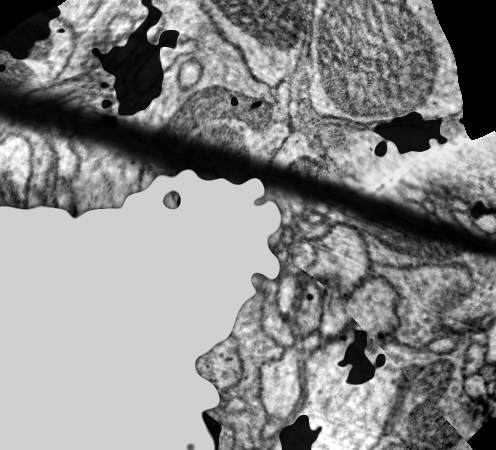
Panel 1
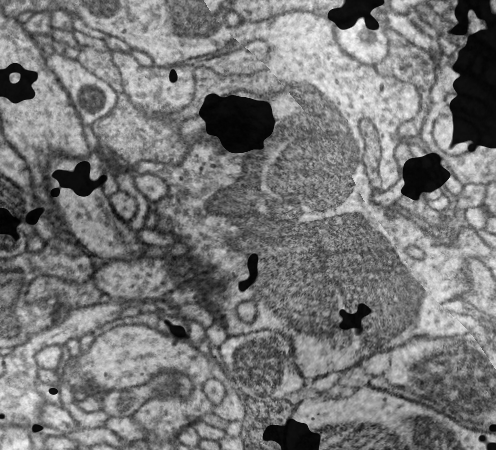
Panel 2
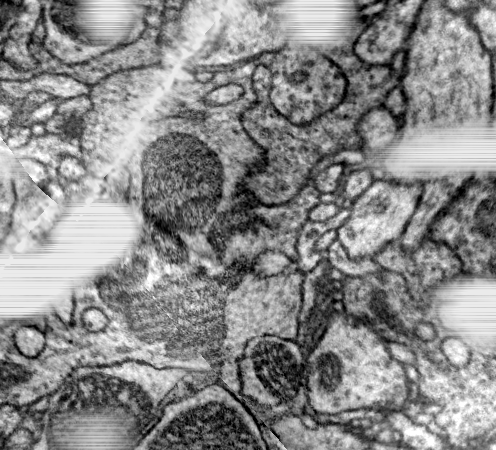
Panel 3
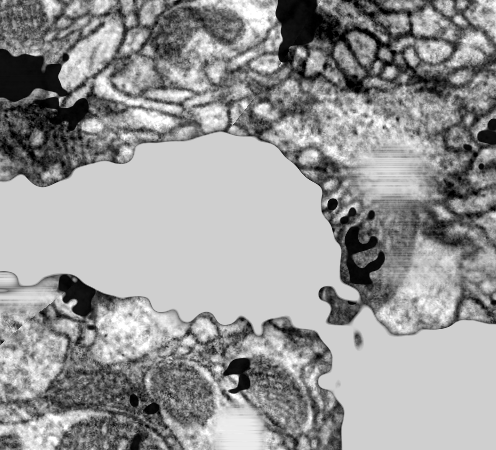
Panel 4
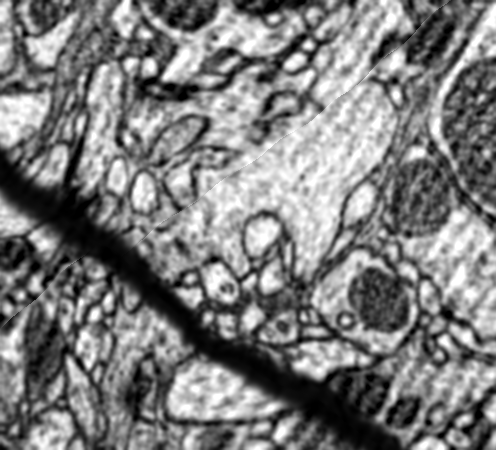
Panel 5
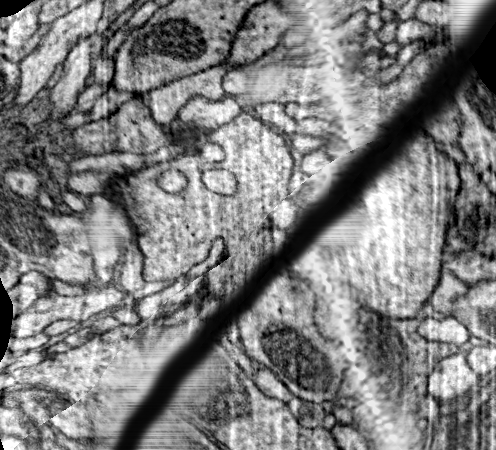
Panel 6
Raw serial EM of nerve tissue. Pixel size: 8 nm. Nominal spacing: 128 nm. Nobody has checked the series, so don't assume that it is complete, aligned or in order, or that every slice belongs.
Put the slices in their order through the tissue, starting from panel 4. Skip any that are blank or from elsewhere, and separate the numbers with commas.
4, 6, 5, 1, 3, 2

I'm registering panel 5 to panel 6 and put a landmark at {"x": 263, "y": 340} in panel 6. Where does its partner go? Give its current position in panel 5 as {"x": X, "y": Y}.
{"x": 365, "y": 270}

